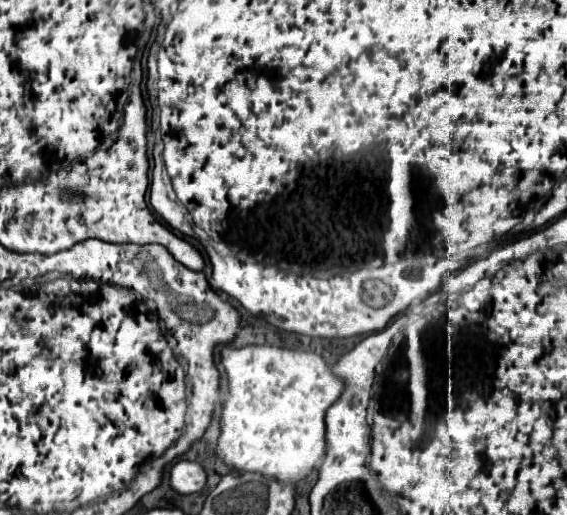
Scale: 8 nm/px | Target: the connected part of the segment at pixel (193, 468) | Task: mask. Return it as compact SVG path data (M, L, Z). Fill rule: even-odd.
M193 461L175 463L171 469L171 477L169 477L171 489L175 489L177 493L183 493L183 495L201 491L205 487L205 481L207 481L207 475L205 475L203 467Z

